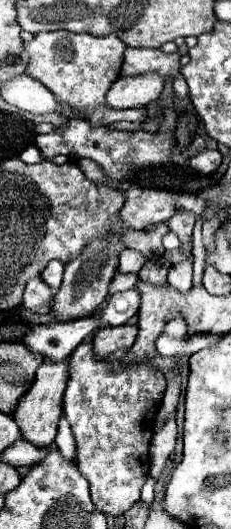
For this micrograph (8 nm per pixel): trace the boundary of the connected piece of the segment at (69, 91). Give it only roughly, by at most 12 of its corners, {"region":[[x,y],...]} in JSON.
{"region":[[41,32],[27,74],[93,126],[141,124],[145,108],[111,110],[127,46]]}

